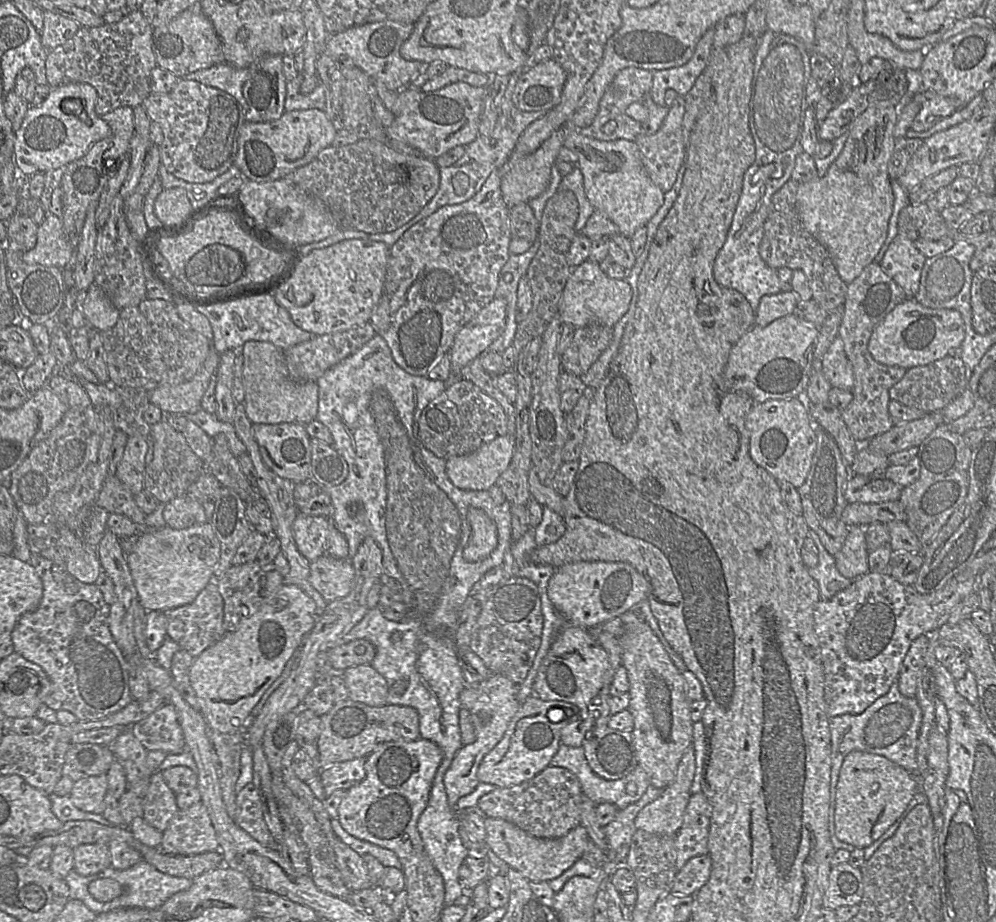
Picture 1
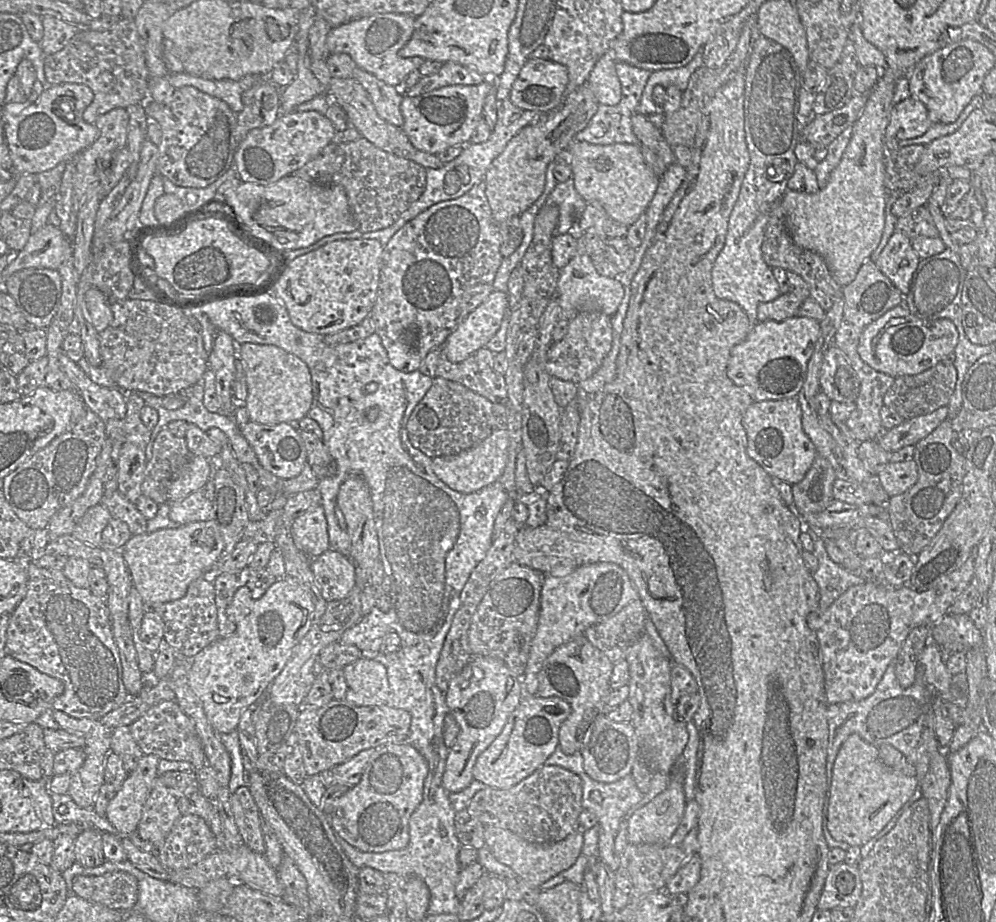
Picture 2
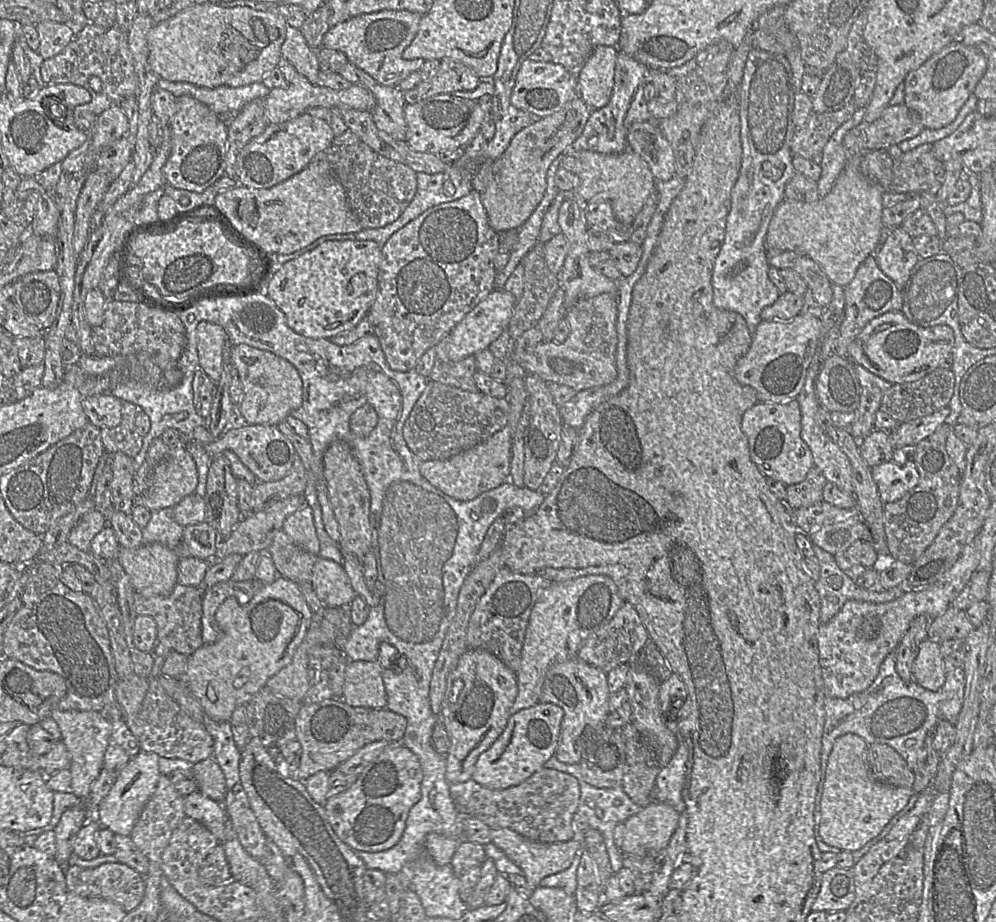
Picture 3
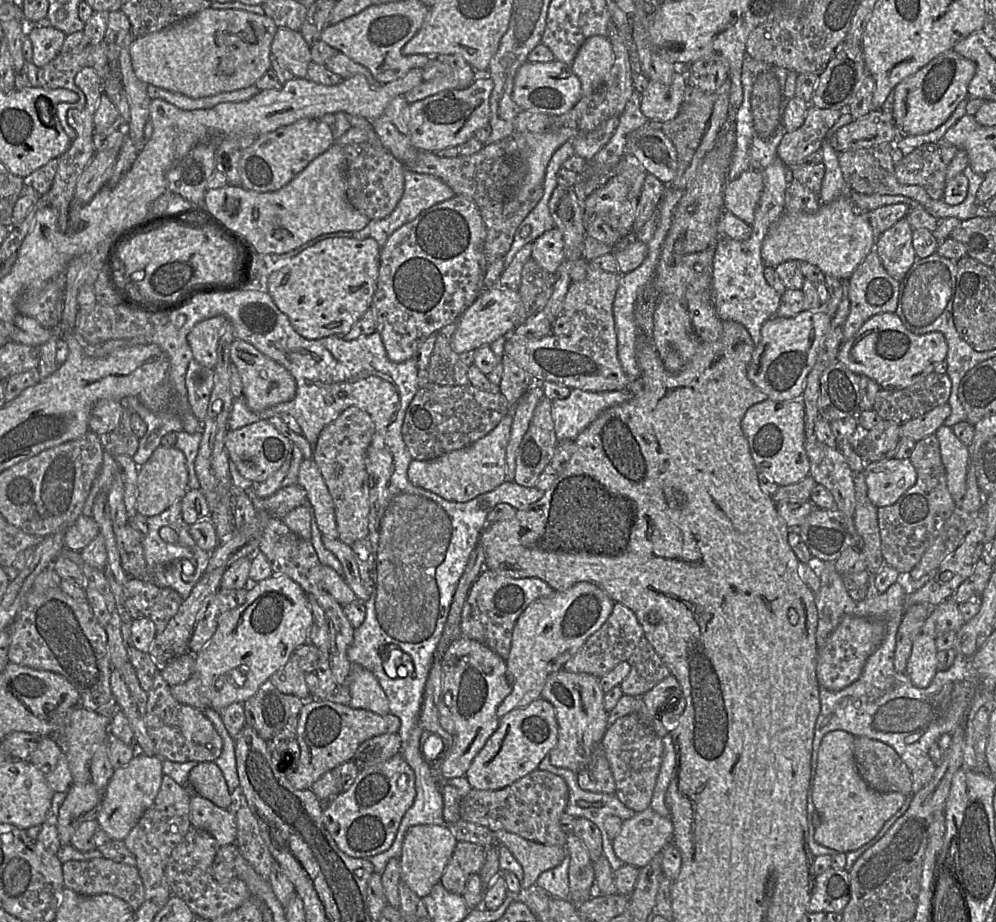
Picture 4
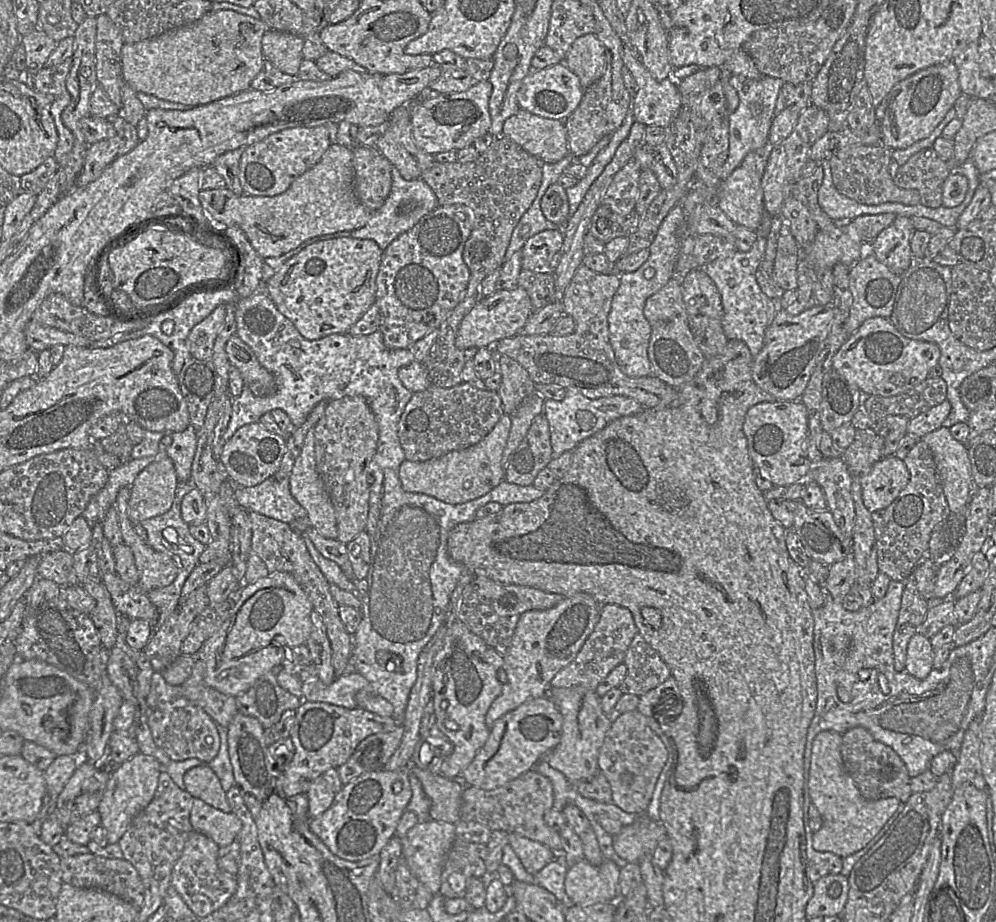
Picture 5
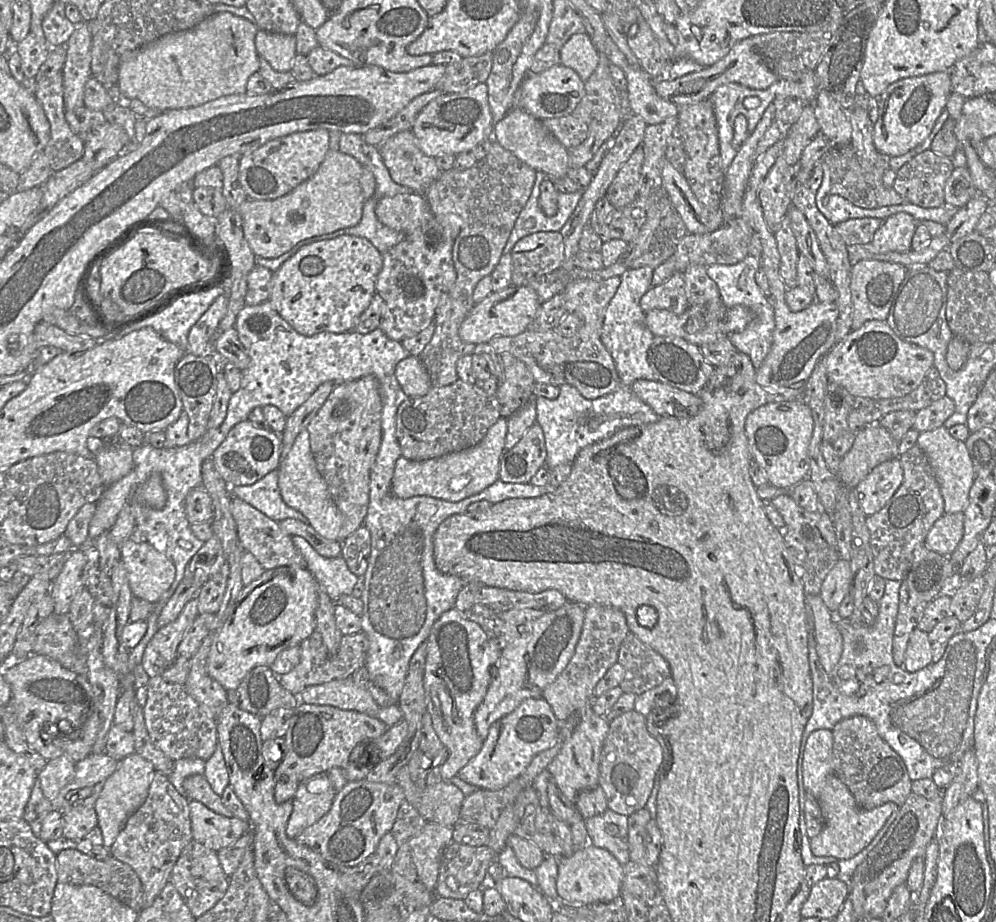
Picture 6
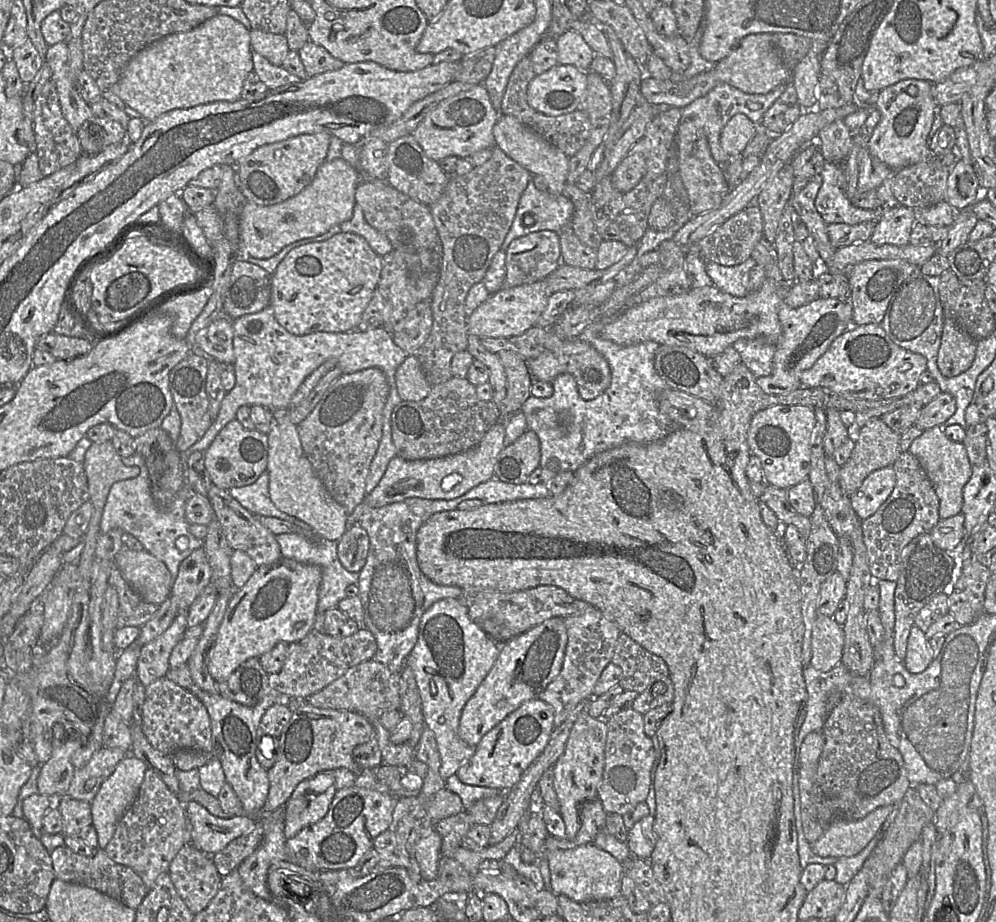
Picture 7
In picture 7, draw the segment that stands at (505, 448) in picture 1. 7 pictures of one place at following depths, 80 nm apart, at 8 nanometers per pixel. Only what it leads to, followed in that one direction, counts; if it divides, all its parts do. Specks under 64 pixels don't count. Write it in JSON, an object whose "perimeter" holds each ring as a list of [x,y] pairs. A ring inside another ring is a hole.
{"perimeter":[[[506,421],[496,423],[478,445],[464,452],[429,460],[405,460],[394,457],[375,489],[366,494],[364,500],[348,515],[348,527],[359,524],[362,516],[372,509],[408,498],[450,500],[464,495],[475,486],[494,478],[494,469],[501,451],[504,449]]]}

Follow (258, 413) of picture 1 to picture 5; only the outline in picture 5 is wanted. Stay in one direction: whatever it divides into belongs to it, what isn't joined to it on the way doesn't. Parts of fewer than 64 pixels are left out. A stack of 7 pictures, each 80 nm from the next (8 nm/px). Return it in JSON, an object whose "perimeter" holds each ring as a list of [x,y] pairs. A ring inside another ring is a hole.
{"perimeter":[[[235,333],[227,341],[228,359],[241,373],[244,385],[257,397],[265,397],[276,390],[274,375],[258,361],[253,350]]]}

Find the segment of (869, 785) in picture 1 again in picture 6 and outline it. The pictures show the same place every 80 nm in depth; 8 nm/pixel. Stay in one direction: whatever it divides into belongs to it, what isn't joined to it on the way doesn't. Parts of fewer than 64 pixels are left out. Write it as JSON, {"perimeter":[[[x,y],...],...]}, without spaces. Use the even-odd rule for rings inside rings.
{"perimeter":[[[829,729],[815,730],[808,736],[802,758],[802,778],[806,792],[817,800],[824,819],[822,831],[810,839],[811,851],[815,856],[833,856],[840,860],[862,851],[899,806],[887,802],[870,810],[858,807],[849,789],[832,772],[832,747],[833,735]]]}

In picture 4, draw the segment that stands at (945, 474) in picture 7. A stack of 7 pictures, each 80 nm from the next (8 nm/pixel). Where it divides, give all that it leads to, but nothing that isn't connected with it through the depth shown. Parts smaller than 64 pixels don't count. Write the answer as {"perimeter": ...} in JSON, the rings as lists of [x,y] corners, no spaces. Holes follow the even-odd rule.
{"perimeter":[[[942,425],[935,435],[939,441],[941,459],[946,469],[947,488],[956,503],[966,492],[968,446],[959,440],[952,427]]]}

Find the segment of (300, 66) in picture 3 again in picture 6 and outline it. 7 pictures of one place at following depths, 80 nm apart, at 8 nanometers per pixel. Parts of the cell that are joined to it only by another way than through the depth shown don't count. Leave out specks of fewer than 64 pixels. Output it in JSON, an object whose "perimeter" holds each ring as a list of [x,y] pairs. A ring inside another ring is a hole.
{"perimeter":[[[258,30],[255,47],[259,57],[263,57],[271,67],[279,72],[291,71],[296,52],[295,35]]]}

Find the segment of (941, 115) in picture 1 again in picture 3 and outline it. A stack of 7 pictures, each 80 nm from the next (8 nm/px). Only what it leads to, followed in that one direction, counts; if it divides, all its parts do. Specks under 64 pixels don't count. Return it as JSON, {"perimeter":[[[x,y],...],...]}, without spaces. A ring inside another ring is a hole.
{"perimeter":[[[903,103],[888,106],[881,116],[871,123],[861,121],[845,134],[843,144],[849,154],[850,152],[866,153],[872,150],[887,150],[891,145],[898,145],[904,140],[917,136],[923,129],[919,116]]]}

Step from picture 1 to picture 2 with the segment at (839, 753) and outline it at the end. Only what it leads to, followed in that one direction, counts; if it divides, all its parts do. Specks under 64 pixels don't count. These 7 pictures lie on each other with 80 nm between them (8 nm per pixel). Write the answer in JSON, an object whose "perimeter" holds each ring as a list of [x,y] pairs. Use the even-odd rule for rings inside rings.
{"perimeter":[[[892,663],[887,667],[875,691],[867,698],[858,701],[828,704],[827,723],[829,735],[826,761],[828,790],[837,753],[843,742],[852,734],[857,734],[865,742],[875,747],[882,744],[891,745],[915,767],[917,749],[925,720],[932,709],[932,700],[935,696],[936,693],[932,692],[928,686],[914,683],[908,688],[901,687],[895,675],[895,665]]]}

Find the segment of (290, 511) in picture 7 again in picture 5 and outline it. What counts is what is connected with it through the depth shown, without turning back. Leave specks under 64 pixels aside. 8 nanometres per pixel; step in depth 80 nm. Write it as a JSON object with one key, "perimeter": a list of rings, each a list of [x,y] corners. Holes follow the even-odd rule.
{"perimeter":[[[314,428],[308,431],[301,452],[295,461],[288,479],[292,496],[307,511],[308,516],[304,519],[293,520],[290,526],[299,533],[304,532],[309,526],[312,526],[316,528],[322,536],[337,539],[338,527],[334,505],[326,490],[325,483],[317,470]]]}

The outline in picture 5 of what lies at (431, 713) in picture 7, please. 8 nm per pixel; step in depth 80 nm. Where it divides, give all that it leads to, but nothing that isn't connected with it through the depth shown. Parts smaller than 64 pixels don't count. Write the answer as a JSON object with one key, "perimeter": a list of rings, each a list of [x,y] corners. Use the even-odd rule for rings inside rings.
{"perimeter":[[[456,620],[447,628],[443,647],[434,657],[432,700],[437,726],[452,744],[452,753],[441,767],[441,774],[448,779],[461,775],[488,740],[491,729],[486,725],[485,718],[490,705],[502,692],[503,684],[498,680],[497,672],[502,668],[503,663],[504,656],[489,646],[481,637],[472,633],[461,621]]]}

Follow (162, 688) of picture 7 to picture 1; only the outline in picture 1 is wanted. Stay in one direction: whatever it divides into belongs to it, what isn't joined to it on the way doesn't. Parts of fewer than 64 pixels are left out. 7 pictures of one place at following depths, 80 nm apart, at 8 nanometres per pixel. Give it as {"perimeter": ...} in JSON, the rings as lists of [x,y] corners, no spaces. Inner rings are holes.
{"perimeter":[[[168,702],[130,726],[130,729],[147,751],[161,750],[170,755],[186,750],[177,712]]]}

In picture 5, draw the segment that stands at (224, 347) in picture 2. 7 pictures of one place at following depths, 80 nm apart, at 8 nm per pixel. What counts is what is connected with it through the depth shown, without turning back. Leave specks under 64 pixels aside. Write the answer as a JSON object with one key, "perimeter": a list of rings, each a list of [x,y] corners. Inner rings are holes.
{"perimeter":[[[226,305],[217,306],[212,313],[195,325],[188,336],[188,349],[197,359],[212,358],[214,342],[226,315]]]}

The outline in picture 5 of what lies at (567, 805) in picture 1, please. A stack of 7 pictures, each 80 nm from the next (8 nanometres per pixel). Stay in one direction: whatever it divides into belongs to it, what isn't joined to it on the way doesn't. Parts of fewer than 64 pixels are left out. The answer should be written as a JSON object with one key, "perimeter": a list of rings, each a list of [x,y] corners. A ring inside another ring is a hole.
{"perimeter":[[[532,769],[495,790],[466,786],[462,795],[461,820],[480,823],[491,831],[519,834],[558,853],[563,850],[560,835],[544,822],[544,815],[553,808],[553,803],[551,781]]]}

